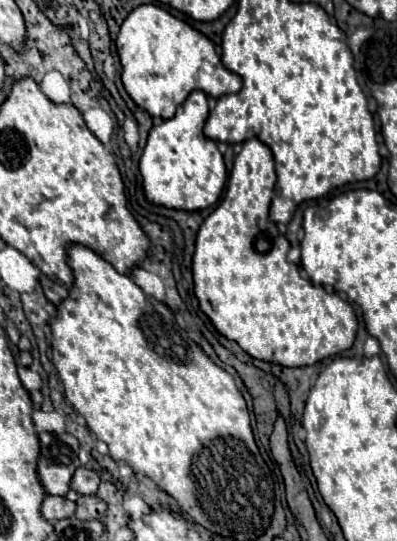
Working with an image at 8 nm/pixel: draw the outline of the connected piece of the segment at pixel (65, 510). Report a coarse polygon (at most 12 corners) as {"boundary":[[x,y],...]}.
{"boundary":[[47,495],[41,513],[47,521],[71,517],[75,503]]}

